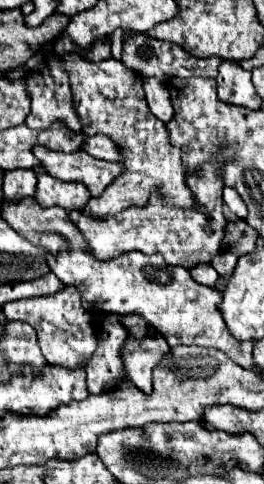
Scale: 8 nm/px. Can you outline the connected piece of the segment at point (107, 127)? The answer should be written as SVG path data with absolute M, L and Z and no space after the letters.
M49 51L63 61L63 67L71 79L71 91L75 99L75 109L79 113L83 133L89 137L93 133L107 135L123 153L123 173L117 175L99 197L91 197L81 209L89 217L105 217L119 213L131 205L145 205L151 189L161 189L165 201L175 207L195 207L191 191L185 185L185 167L181 163L181 153L169 143L169 133L163 121L159 121L149 109L143 91L143 77L131 73L121 61L105 59L99 63L83 61L83 57L67 57Z

